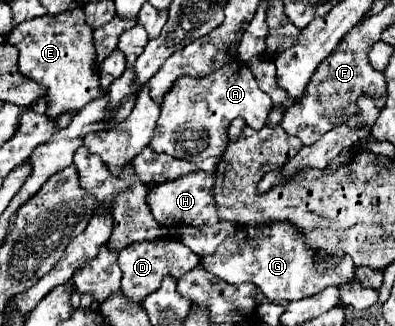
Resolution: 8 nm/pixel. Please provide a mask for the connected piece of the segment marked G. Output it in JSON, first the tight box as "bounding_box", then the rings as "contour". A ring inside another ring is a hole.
{"bounding_box":[204,224,376,310],"contour":[[[254,224],[238,226],[236,232],[216,248],[214,254],[206,256],[204,266],[230,284],[256,284],[272,302],[300,300],[322,292],[326,286],[338,286],[341,302],[354,306],[356,310],[366,310],[376,302],[374,290],[356,288],[352,286],[352,282],[348,282],[352,280],[350,276],[354,268],[350,256],[338,260],[338,268],[330,268],[330,272],[326,272],[326,264],[322,264],[322,260],[314,260],[314,250],[302,244],[302,240],[298,238],[298,230],[290,224],[272,224],[268,228],[256,228]]]}

